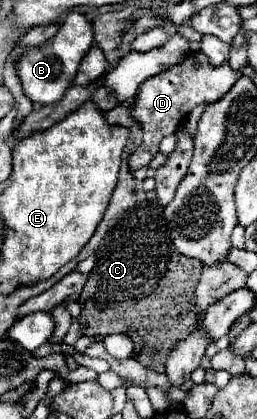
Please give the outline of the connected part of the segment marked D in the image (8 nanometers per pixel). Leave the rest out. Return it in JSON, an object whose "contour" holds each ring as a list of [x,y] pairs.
{"contour":[[[191,52],[183,62],[171,66],[169,70],[147,78],[139,90],[137,90],[137,100],[131,106],[133,118],[141,124],[143,128],[143,142],[137,148],[135,154],[129,156],[129,168],[137,170],[139,166],[147,166],[151,158],[159,152],[159,142],[177,130],[177,126],[187,118],[187,114],[193,110],[195,104],[201,102],[215,102],[223,98],[231,86],[235,84],[237,74],[229,68],[229,64],[221,66],[211,66],[209,58],[203,52]]]}

